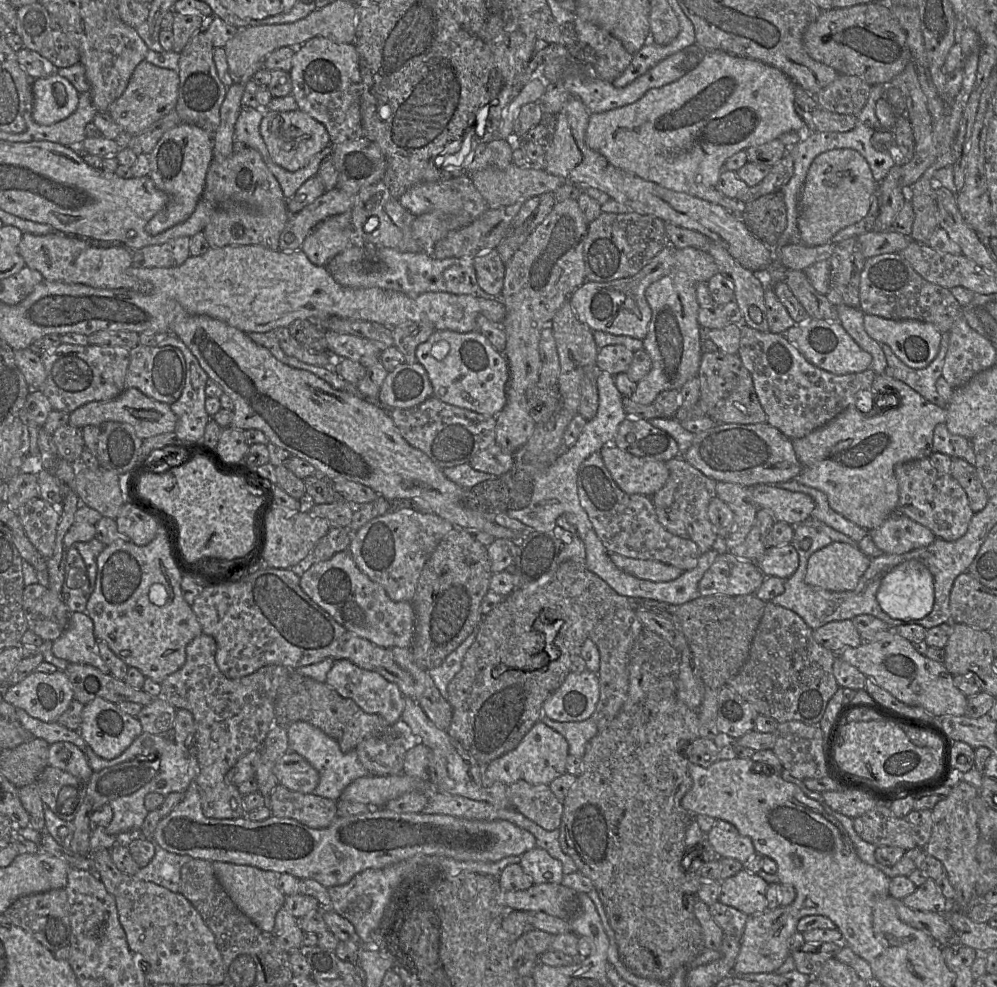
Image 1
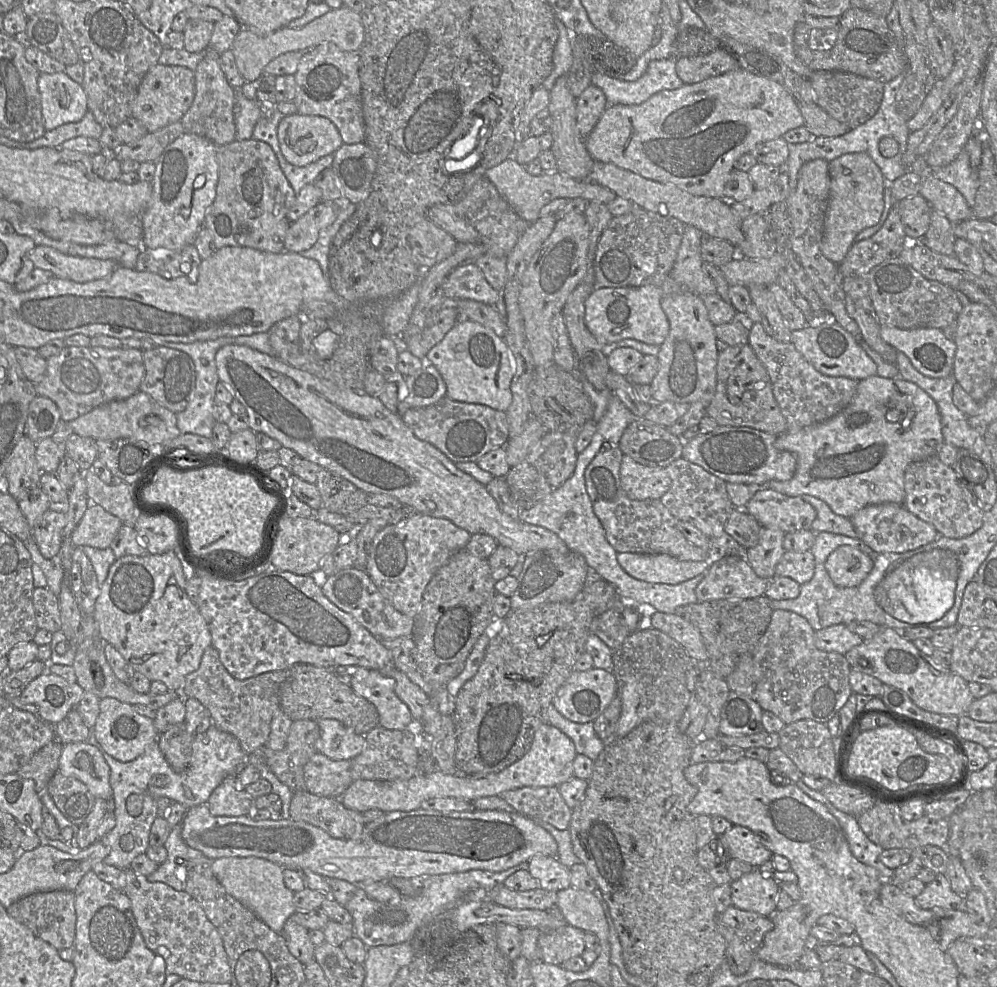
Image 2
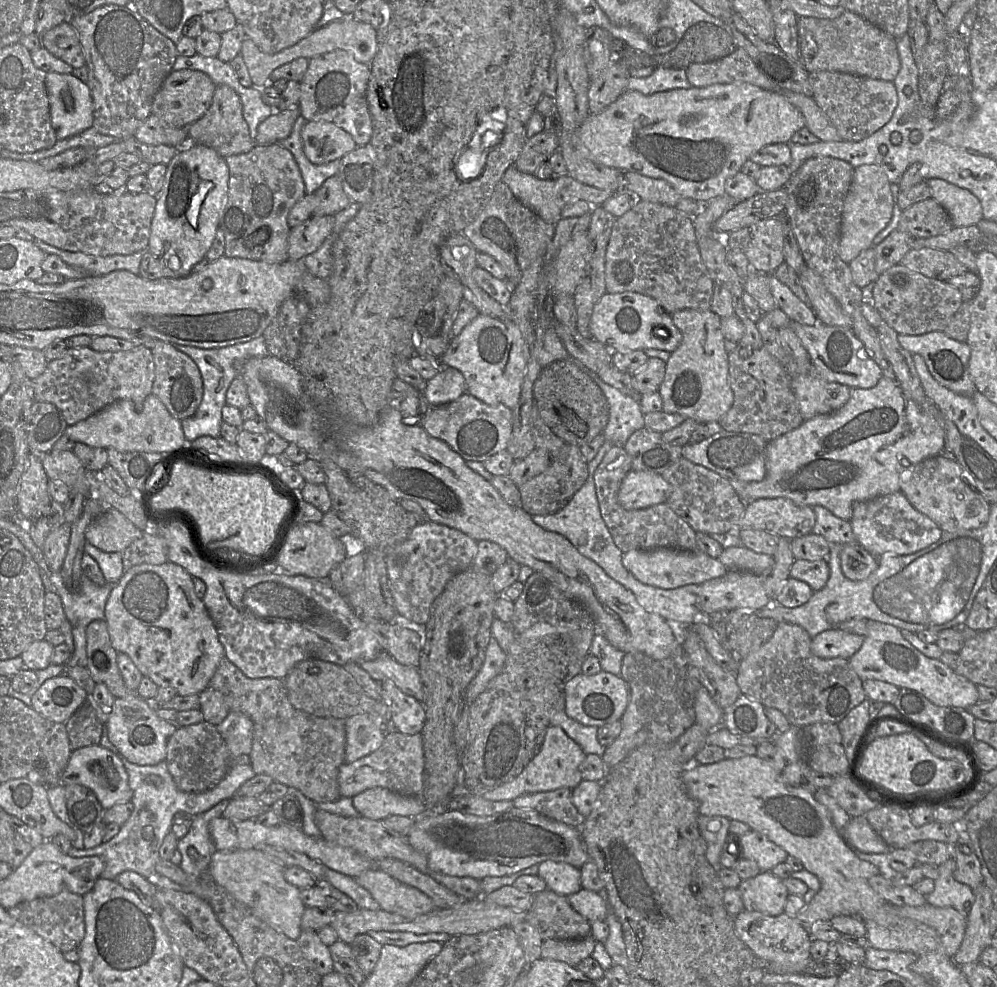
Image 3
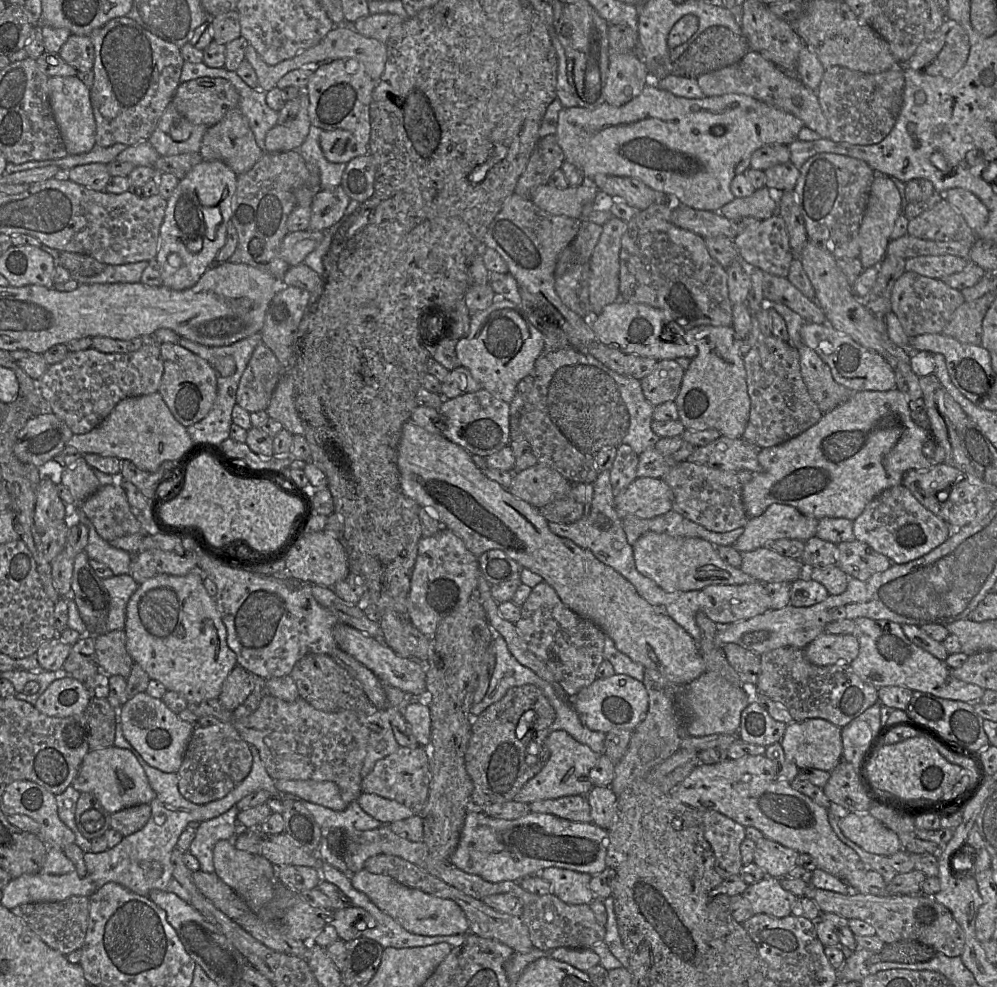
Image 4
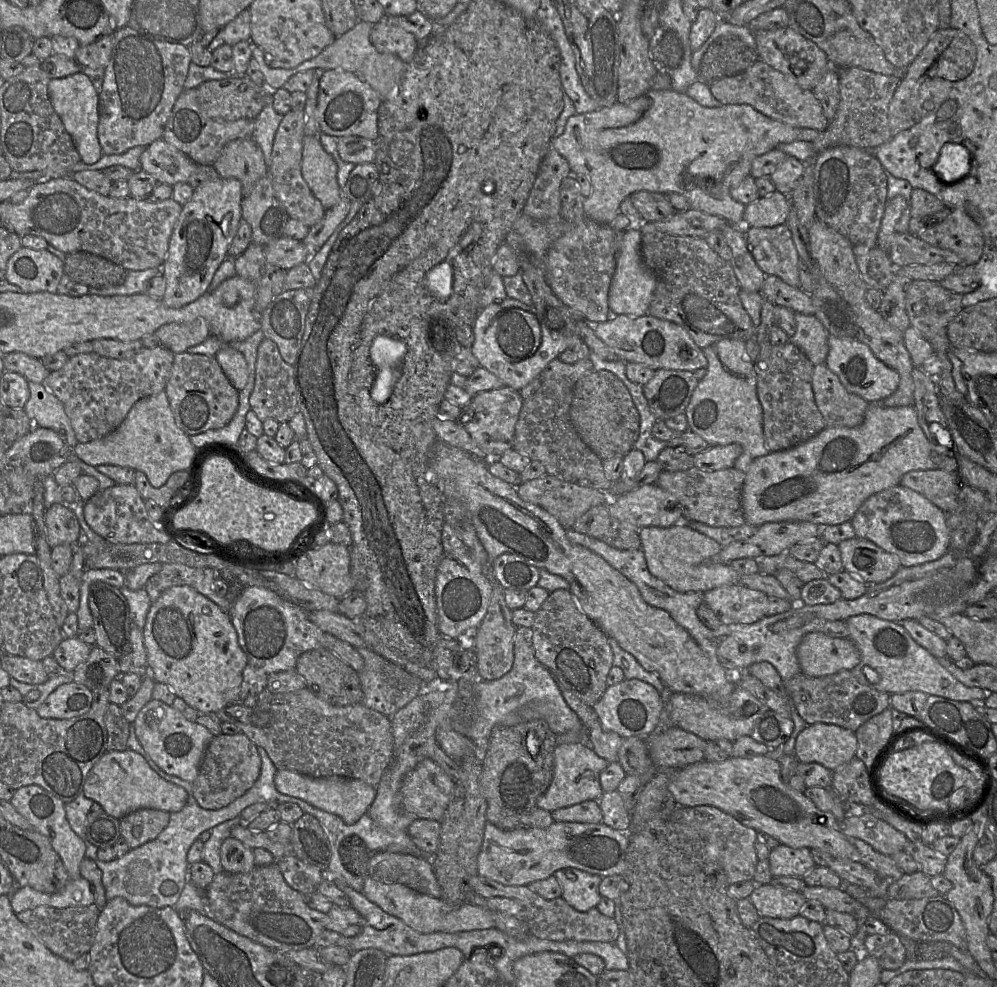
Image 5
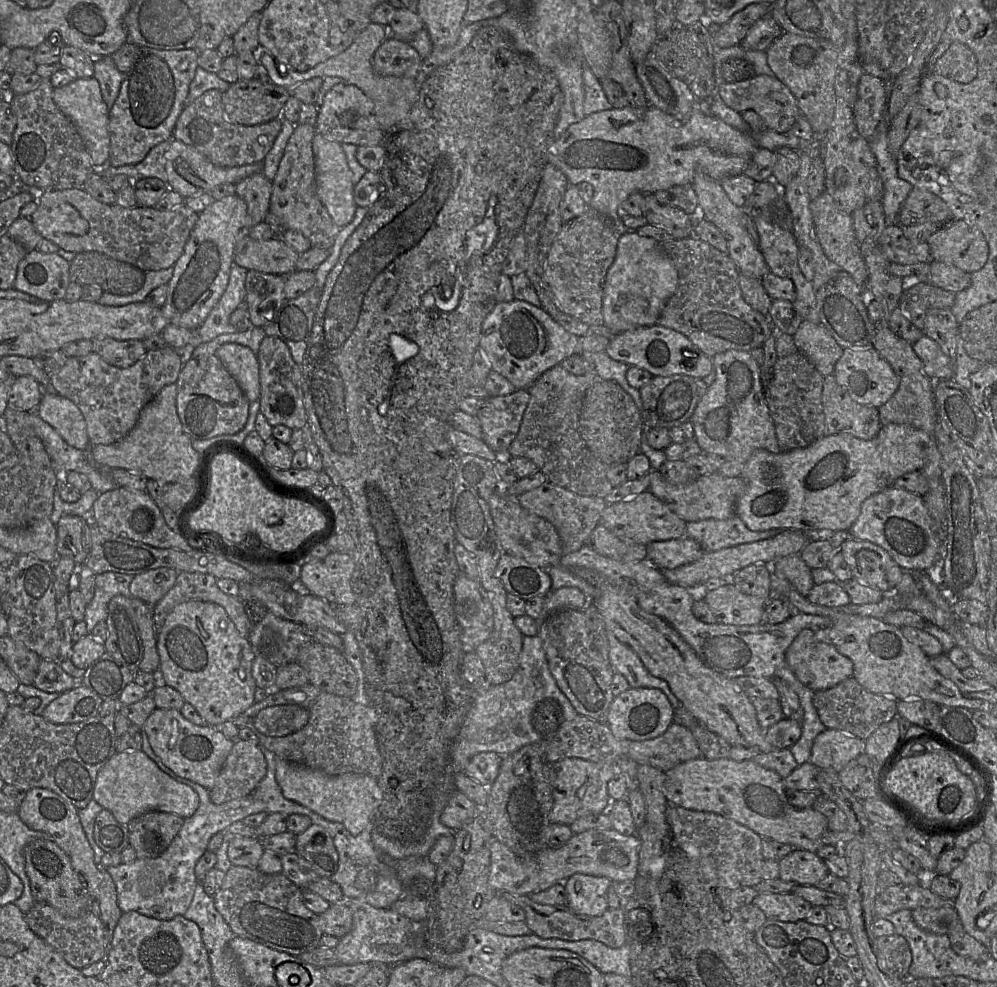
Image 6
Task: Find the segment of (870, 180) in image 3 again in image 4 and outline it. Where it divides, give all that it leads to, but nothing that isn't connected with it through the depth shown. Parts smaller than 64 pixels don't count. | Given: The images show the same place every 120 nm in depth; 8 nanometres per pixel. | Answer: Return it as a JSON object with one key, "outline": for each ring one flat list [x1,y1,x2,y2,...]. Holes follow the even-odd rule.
{"outline":[[876,173,871,184,868,203,859,229,860,258,864,268,877,266,887,254,891,233,901,209,901,195,892,178]]}

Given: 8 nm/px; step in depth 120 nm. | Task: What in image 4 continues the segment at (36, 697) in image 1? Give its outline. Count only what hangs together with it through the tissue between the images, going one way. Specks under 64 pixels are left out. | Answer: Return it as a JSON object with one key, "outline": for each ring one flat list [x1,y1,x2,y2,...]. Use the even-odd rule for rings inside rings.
{"outline":[[65,677,53,681,34,706,44,715,66,718,83,713,89,702,90,694,83,683,72,677]]}

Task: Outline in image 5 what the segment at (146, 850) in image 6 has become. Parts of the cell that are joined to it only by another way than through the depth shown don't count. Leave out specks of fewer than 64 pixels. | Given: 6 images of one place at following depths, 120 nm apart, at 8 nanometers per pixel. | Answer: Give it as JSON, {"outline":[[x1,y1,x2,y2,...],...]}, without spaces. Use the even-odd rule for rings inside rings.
{"outline":[[139,809,119,819,121,837,131,849,154,840,167,827,170,814,158,809]]}

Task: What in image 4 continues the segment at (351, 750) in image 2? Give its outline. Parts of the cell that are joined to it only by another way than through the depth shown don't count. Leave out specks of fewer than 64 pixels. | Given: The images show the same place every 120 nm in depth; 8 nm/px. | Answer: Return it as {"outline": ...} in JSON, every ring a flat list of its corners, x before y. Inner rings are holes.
{"outline":[[388,706,384,710,373,709,373,711,367,712,367,722,370,723,371,731,361,771,363,777,372,770,378,760,394,753,400,747,394,737,390,720,401,709,402,707]]}

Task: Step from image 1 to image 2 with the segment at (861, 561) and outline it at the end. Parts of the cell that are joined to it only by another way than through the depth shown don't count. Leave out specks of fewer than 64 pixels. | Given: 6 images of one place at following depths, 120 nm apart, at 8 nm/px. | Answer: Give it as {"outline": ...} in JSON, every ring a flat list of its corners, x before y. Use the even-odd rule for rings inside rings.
{"outline":[[849,545,839,546,825,561,825,569,838,587,858,586,873,566,873,557]]}

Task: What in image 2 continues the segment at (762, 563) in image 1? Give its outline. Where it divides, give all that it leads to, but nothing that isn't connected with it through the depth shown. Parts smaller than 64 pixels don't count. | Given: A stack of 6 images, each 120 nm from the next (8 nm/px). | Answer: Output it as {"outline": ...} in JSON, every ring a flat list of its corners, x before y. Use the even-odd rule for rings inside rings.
{"outline":[[785,551,775,567,775,576,789,577,800,585,809,582,814,576,815,560,809,551]]}

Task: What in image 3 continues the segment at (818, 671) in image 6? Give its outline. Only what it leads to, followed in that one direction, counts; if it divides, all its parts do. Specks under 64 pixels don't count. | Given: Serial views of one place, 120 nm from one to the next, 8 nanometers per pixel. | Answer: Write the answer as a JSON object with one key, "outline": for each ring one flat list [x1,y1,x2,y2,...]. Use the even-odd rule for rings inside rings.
{"outline":[[834,627,813,637,810,649,819,658,849,660,861,648,863,641,862,635]]}

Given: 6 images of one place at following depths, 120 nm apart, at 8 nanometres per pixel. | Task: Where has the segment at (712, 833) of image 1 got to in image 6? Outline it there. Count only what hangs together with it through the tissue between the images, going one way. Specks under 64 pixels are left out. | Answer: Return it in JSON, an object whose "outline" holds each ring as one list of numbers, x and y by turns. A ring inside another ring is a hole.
{"outline":[[794,849,778,860,779,878,796,885,815,885,828,873,824,861,815,852]]}

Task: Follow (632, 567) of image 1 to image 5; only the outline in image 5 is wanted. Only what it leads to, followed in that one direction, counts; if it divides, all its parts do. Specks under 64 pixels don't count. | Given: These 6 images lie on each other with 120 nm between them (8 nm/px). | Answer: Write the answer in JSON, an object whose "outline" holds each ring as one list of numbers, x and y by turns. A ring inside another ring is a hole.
{"outline":[[675,525,667,528,649,526,639,529,638,535,650,573,677,592,706,592,717,587,741,585,762,591,767,596,791,601,788,592,774,575,761,573,744,575,727,564,712,562,711,559,720,552,722,546,688,526]]}

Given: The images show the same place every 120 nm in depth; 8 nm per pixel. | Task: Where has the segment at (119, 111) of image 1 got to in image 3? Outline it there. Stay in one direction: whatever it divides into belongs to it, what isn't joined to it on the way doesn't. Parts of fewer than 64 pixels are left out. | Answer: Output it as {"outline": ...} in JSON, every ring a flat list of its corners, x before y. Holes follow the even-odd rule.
{"outline":[[197,70,172,71,164,80,154,97,152,114,175,128,187,128,200,119,211,105,216,84,203,72]]}

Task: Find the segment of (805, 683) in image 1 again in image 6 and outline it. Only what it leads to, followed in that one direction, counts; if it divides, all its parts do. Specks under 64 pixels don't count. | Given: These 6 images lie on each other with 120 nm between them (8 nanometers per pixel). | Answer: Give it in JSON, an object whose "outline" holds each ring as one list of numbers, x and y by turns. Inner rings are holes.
{"outline":[[854,676,832,688,814,692,812,701,826,728,839,729,862,740,866,740,880,725,898,716,895,698,869,691]]}

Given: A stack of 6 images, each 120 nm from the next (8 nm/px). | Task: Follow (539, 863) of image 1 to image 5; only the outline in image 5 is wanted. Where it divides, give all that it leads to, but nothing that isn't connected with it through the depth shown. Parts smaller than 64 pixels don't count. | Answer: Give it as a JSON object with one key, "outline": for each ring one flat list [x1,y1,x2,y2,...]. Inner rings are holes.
{"outline":[[576,868,558,870,553,876,561,886,562,898,572,908,586,912,597,907,602,898,598,888,603,877]]}

